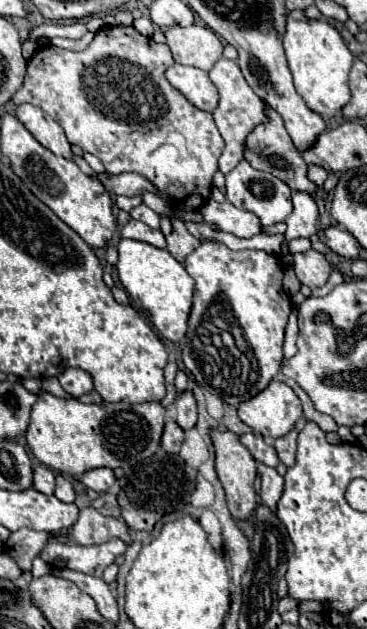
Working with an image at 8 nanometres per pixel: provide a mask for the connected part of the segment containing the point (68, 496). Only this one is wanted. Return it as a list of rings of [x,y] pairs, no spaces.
[[[61,473],[55,477],[55,497],[65,503],[73,503],[73,499],[75,499],[75,491],[73,491],[71,481],[67,477],[63,477]]]

